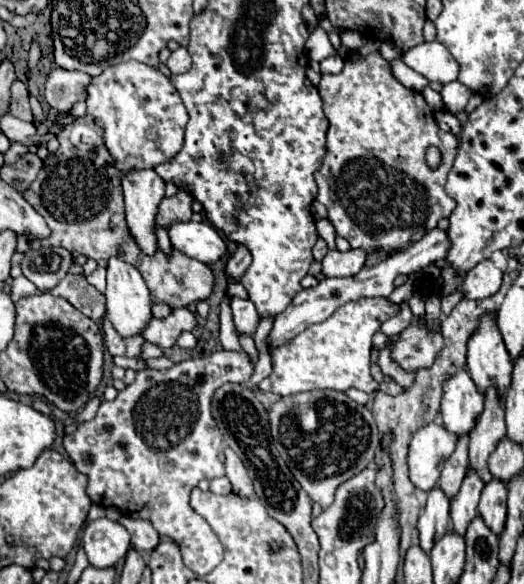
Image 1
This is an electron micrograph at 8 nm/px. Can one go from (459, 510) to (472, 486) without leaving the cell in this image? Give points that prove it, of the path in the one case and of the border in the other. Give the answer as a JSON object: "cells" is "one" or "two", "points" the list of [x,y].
{"cells":"one","points":[[467,497]]}

